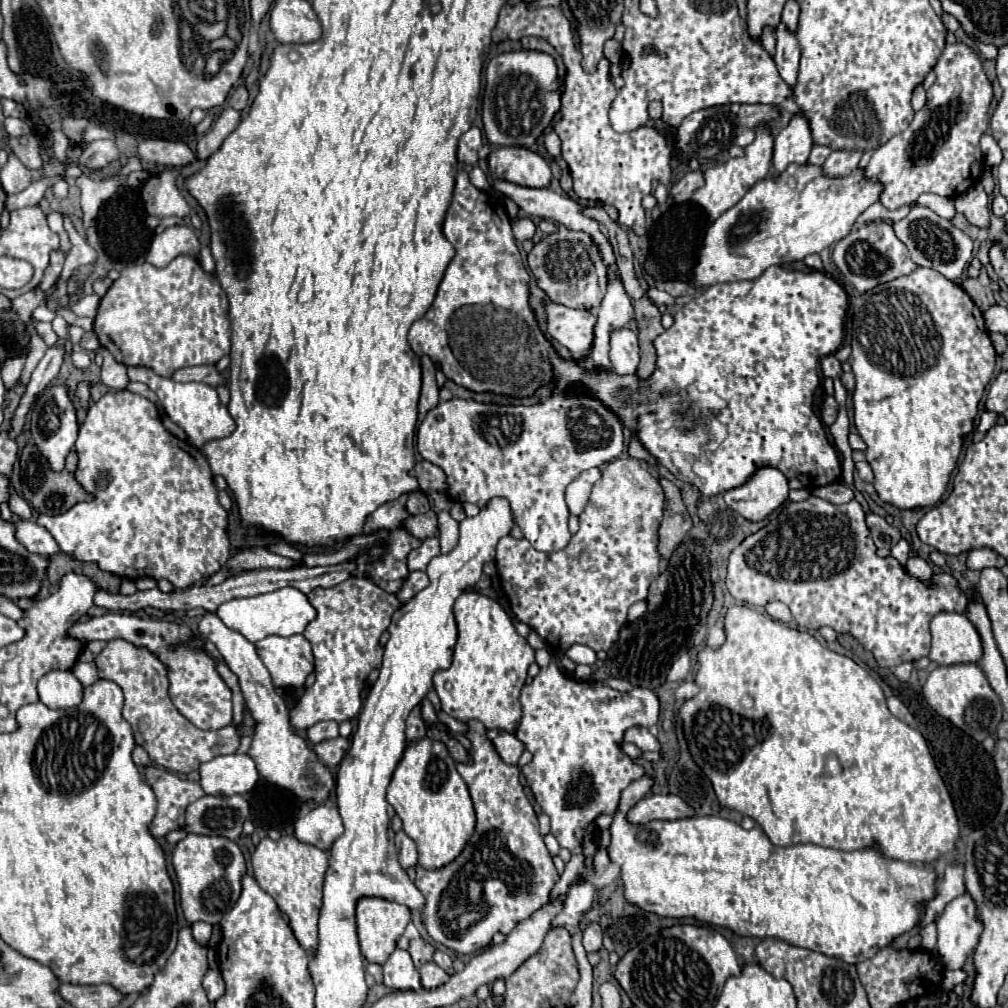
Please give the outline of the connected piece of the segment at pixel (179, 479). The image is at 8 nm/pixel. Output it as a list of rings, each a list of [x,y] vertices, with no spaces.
[[[110,391],[100,401],[92,403],[92,407],[88,409],[86,421],[80,427],[76,451],[78,451],[78,459],[80,459],[78,469],[76,469],[76,479],[80,481],[80,485],[86,491],[96,493],[96,499],[90,503],[76,503],[72,509],[68,509],[62,515],[38,515],[38,519],[36,519],[36,523],[42,525],[56,539],[60,551],[72,553],[72,557],[80,557],[80,561],[94,561],[100,565],[102,571],[110,571],[110,573],[126,577],[126,579],[140,579],[140,577],[152,577],[156,581],[168,579],[176,589],[188,589],[194,583],[210,579],[228,561],[228,557],[230,557],[228,513],[218,503],[218,489],[212,481],[212,471],[208,467],[208,461],[200,449],[194,449],[190,443],[180,441],[178,437],[174,437],[172,433],[168,433],[164,429],[156,407],[148,399],[142,399],[142,396],[129,391]]]

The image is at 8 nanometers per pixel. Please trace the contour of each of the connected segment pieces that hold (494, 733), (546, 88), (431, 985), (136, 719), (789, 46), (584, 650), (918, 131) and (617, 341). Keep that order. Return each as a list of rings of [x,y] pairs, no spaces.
[[[492,729],[488,731],[488,739],[494,743],[498,755],[510,763],[510,765],[516,765],[522,751],[524,751],[524,743],[520,739],[516,739],[516,735],[508,733],[508,731],[500,731],[500,729]]]
[[[510,51],[490,59],[486,67],[486,87],[482,99],[482,121],[486,139],[492,145],[534,145],[538,135],[550,125],[560,109],[556,63],[548,53]]]
[[[432,961],[428,965],[420,967],[420,977],[422,977],[422,985],[426,989],[436,989],[436,987],[440,987],[440,985],[444,985],[448,981],[448,975]]]
[[[112,639],[108,641],[106,649],[100,655],[96,655],[94,663],[98,667],[100,679],[110,679],[124,691],[122,715],[130,723],[136,743],[148,751],[150,759],[156,765],[176,773],[190,773],[190,771],[196,771],[204,761],[210,761],[212,757],[218,757],[218,755],[234,753],[238,749],[240,737],[236,733],[236,727],[242,721],[246,703],[238,685],[238,677],[230,671],[228,665],[218,663],[218,673],[222,675],[226,685],[232,689],[234,723],[218,731],[202,731],[202,729],[196,729],[186,717],[182,717],[178,709],[172,705],[168,697],[168,677],[166,677],[168,669],[148,649],[140,649],[124,639]]]
[[[784,25],[776,27],[776,67],[780,77],[794,89],[798,77],[798,63],[800,63],[800,47],[792,33],[784,33]]]
[[[572,645],[566,649],[566,655],[574,663],[584,663],[584,665],[594,665],[594,661],[596,661],[596,653],[586,645]]]
[[[964,43],[946,45],[942,55],[938,57],[938,63],[934,65],[936,81],[926,91],[928,101],[922,111],[918,111],[910,123],[910,127],[892,139],[888,139],[884,145],[876,149],[872,155],[866,177],[870,181],[884,181],[884,193],[880,195],[880,203],[896,211],[902,205],[914,203],[922,193],[936,193],[942,197],[958,197],[972,185],[976,185],[984,171],[984,157],[980,151],[980,137],[988,129],[988,109],[992,103],[992,83],[988,81],[980,57]]]
[[[622,327],[622,329],[612,331],[610,361],[612,361],[612,369],[618,375],[636,373],[638,363],[640,363],[640,353],[638,353],[638,337],[632,329]]]

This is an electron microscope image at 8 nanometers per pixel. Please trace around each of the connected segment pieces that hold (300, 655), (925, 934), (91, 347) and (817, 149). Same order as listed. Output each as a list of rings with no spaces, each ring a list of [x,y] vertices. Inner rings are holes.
[[[270,635],[256,643],[256,651],[270,671],[274,685],[298,689],[314,671],[314,657],[304,635]]]
[[[936,922],[928,924],[920,931],[922,937],[922,948],[927,951],[933,951],[937,943]]]
[[[88,331],[88,333],[84,333],[84,337],[80,339],[80,347],[82,347],[84,351],[96,351],[96,349],[100,347],[96,333],[94,333],[94,331]]]
[[[814,145],[808,163],[812,163],[812,165],[822,165],[830,153],[832,153],[830,147],[826,147],[826,145]]]

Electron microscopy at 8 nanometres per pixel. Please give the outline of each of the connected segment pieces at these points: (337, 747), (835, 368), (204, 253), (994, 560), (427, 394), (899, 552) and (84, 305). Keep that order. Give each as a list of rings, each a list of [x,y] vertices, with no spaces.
[[[336,737],[332,741],[322,741],[322,743],[314,745],[314,753],[316,753],[316,757],[318,757],[320,763],[324,763],[330,769],[334,769],[334,767],[340,765],[344,753],[348,751],[348,745],[350,745],[348,739]]]
[[[828,355],[828,357],[824,357],[822,359],[822,363],[820,363],[820,367],[822,367],[822,375],[824,377],[838,377],[840,373],[842,373],[842,367],[840,367],[840,361],[834,357],[834,355]]]
[[[202,247],[202,251],[200,251],[200,265],[202,265],[202,269],[210,275],[214,275],[216,273],[216,265],[214,265],[214,259],[212,259],[212,255],[210,255],[210,249],[208,247]]]
[[[974,549],[968,553],[968,559],[966,559],[966,567],[968,569],[976,569],[976,571],[982,571],[986,567],[1004,567],[1006,561],[1004,557],[1000,557],[998,553],[990,551],[990,549]]]
[[[428,355],[422,357],[422,393],[420,393],[420,403],[418,403],[418,411],[420,413],[428,413],[430,409],[434,409],[438,405],[438,385],[434,379],[434,363]]]
[[[900,539],[900,541],[892,547],[892,551],[890,551],[890,555],[892,555],[894,559],[898,559],[902,565],[904,565],[904,561],[908,559],[908,553],[910,553],[910,545],[908,545],[906,539]]]
[[[90,293],[90,295],[82,295],[78,299],[78,303],[70,305],[70,309],[78,315],[78,317],[96,317],[96,311],[98,311],[98,305],[100,305],[100,297],[96,293]]]

